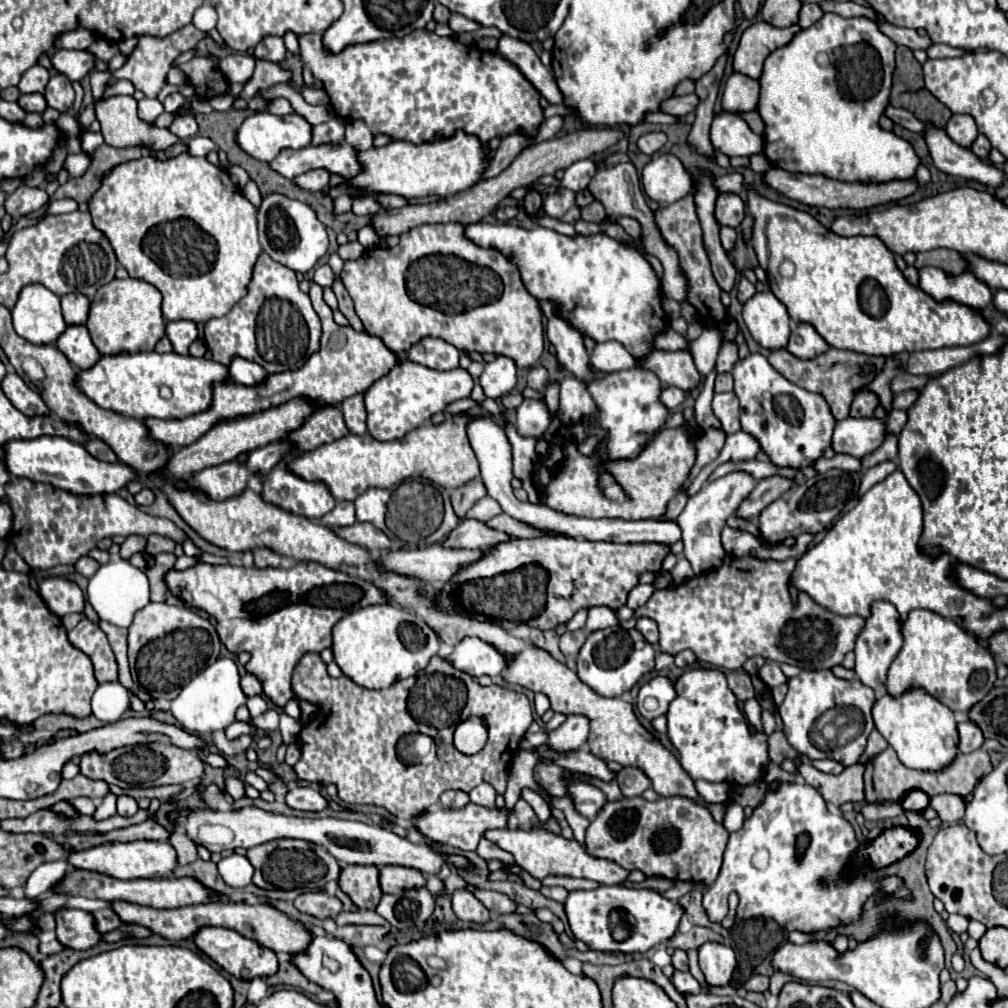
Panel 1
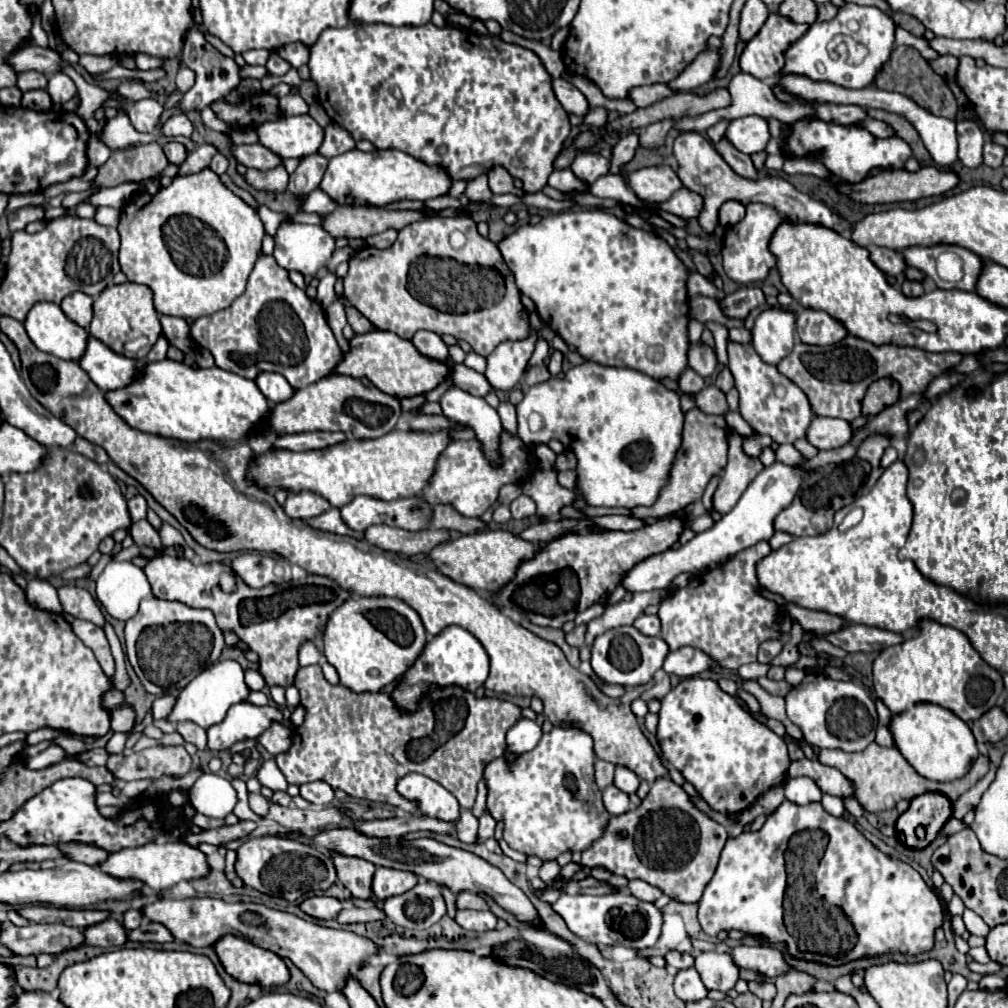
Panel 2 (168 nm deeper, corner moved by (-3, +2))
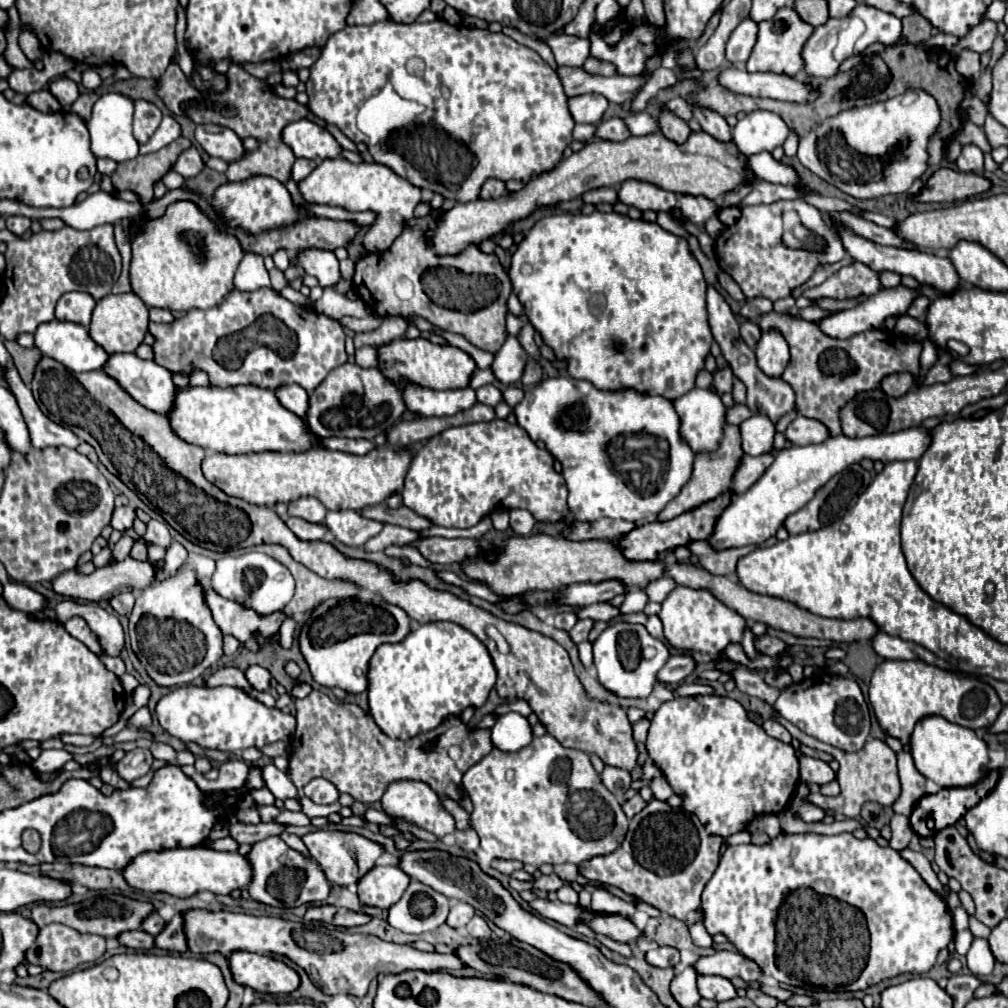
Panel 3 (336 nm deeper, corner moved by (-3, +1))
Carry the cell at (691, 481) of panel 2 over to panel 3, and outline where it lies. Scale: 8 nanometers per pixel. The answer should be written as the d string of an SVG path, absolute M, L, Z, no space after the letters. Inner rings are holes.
M724 426L724 436L718 444L718 448L714 452L698 452L694 454L694 466L692 466L692 476L690 480L684 484L684 488L680 490L680 494L668 502L668 506L658 514L658 520L672 520L676 516L680 516L682 512L688 512L724 492L730 490L732 484L732 474L742 458L742 444L740 444L740 430L738 426Z

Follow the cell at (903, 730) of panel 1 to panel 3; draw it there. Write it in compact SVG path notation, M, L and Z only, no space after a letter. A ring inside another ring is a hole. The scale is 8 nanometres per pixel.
M926 716L916 722L910 736L910 754L916 770L942 788L974 786L984 774L988 764L986 742L974 730L948 722L942 716Z

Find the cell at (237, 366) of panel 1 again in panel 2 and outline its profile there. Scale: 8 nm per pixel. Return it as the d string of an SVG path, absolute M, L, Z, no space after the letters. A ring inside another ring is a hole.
M260 373L256 385L272 405L280 401L288 401L294 393L294 389L288 385L288 381L284 381L284 377L280 377L280 373Z

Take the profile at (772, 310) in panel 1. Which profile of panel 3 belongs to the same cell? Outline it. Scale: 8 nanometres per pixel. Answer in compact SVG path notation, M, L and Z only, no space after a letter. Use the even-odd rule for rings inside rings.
M770 328L770 330L762 332L762 336L756 344L756 360L758 360L760 370L766 376L778 378L784 372L784 366L788 364L788 358L790 358L788 350L790 350L788 342L778 330Z

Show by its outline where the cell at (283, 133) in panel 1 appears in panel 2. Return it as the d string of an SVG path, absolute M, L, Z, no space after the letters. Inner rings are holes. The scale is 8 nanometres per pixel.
M282 115L278 121L262 123L256 131L260 135L260 143L282 159L302 159L312 155L324 141L324 129L310 115Z

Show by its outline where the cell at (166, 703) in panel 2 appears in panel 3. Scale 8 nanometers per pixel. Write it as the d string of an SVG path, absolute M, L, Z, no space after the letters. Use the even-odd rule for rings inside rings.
M232 686L176 688L158 700L156 716L160 726L178 740L190 740L200 744L202 748L230 750L230 752L238 752L250 746L262 748L278 740L288 742L296 732L296 718L292 714L284 714L278 708L268 708L258 700L250 698L240 688Z

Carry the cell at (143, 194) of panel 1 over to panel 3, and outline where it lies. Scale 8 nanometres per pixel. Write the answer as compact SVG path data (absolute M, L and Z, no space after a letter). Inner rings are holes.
M192 200L172 202L160 216L160 222L152 222L152 232L142 230L132 240L132 260L130 260L130 284L132 290L142 298L148 308L164 308L170 312L188 312L192 308L214 308L230 292L236 290L234 274L240 260L244 258L244 248L240 240L224 230L216 220L206 216L200 206Z

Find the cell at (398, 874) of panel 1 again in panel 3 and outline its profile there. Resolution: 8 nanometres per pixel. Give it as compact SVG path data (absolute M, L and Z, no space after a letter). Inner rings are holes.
M374 866L358 882L358 898L366 906L388 908L396 904L410 884L410 876L398 866Z

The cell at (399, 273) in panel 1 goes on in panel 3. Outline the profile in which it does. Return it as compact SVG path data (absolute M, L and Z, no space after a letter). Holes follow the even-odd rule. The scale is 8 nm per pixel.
M406 226L388 250L370 252L356 262L354 286L358 296L380 318L402 316L408 326L412 326L414 318L424 318L432 326L460 334L476 348L492 354L508 338L506 302L512 292L510 276L496 254L484 254L476 244L454 256L438 256L426 238L426 228Z

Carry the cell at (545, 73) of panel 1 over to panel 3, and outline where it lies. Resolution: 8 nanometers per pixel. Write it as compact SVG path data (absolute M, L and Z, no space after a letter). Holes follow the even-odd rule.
M580 94L580 96L568 98L568 106L576 122L598 124L598 120L608 108L608 100L602 94Z

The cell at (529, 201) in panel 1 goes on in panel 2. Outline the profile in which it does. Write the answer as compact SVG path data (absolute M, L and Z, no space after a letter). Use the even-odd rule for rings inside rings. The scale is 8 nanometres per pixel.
M426 23L420 27L392 27L392 25L346 25L340 29L328 27L320 35L320 39L310 47L308 67L310 67L310 79L318 87L318 103L324 107L328 117L334 123L338 123L340 127L344 127L356 141L368 139L376 149L398 149L398 151L404 151L404 153L416 157L418 161L424 161L426 165L438 165L438 167L446 169L446 173L448 173L448 177L452 177L452 181L458 181L458 179L472 181L480 175L486 175L492 167L502 165L510 175L514 175L516 179L522 181L526 193L542 191L542 187L548 181L548 175L554 171L552 163L560 155L560 151L564 149L564 141L568 139L570 129L572 129L568 113L562 109L562 105L556 101L556 97L552 93L552 77L544 69L538 55L530 49L520 47L520 45L506 43L498 35L476 35L470 29L458 29L458 27L450 27L450 25L436 27L432 23ZM394 83L400 87L402 101L396 101L390 95L390 87L394 87ZM378 87L380 87L380 95L372 97L372 93Z

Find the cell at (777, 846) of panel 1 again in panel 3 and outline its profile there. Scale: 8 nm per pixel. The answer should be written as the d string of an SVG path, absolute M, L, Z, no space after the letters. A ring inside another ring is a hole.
M778 834L768 844L740 844L728 846L720 858L714 876L708 880L702 892L704 926L714 934L726 934L728 940L744 956L760 962L766 976L796 988L822 988L822 990L862 990L878 984L884 978L898 976L902 972L926 974L936 956L954 938L952 916L946 902L930 890L922 876L906 862L894 848L880 846L876 840L858 840L852 834ZM792 886L812 886L794 890L794 954L782 954L776 960L776 918L782 900Z

